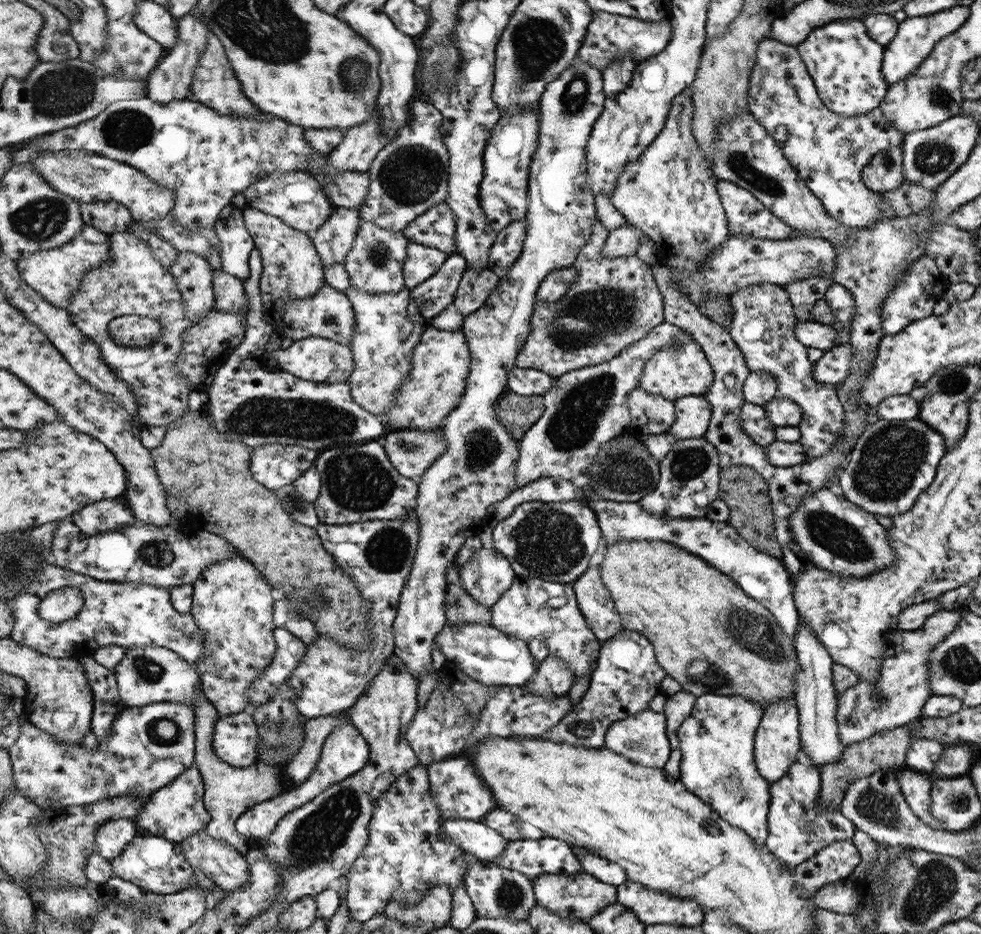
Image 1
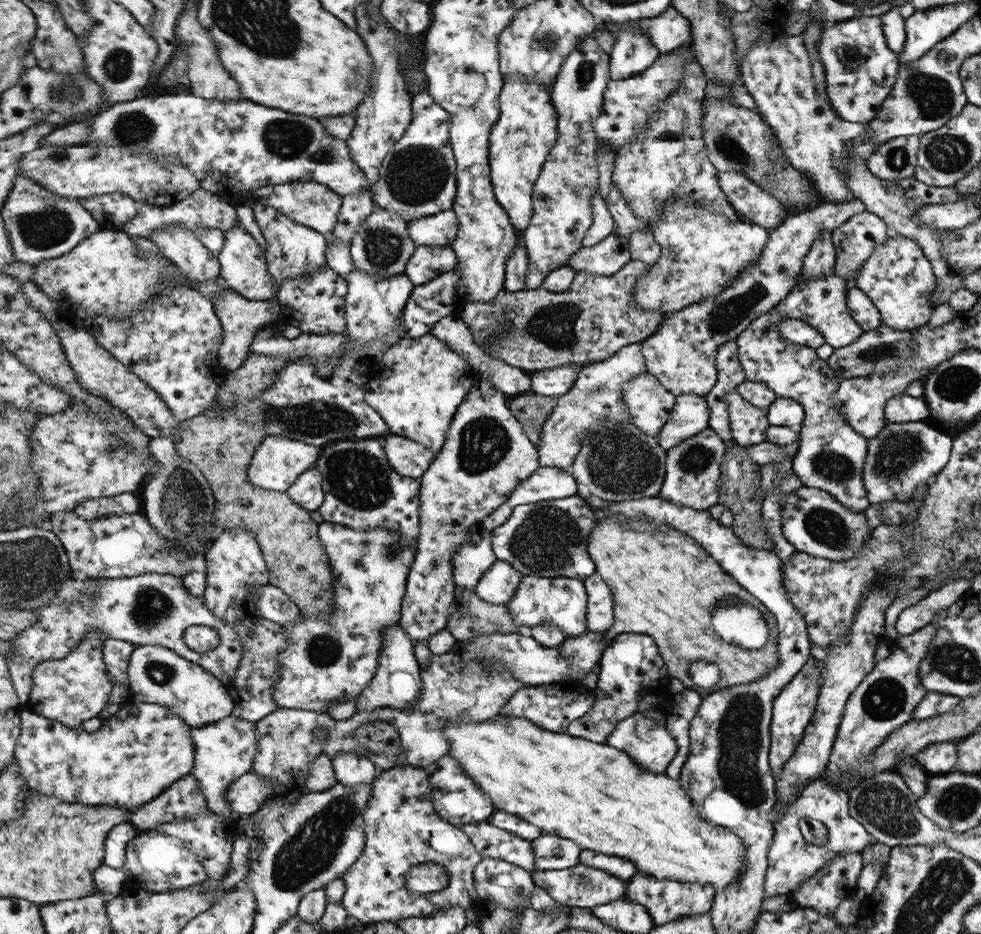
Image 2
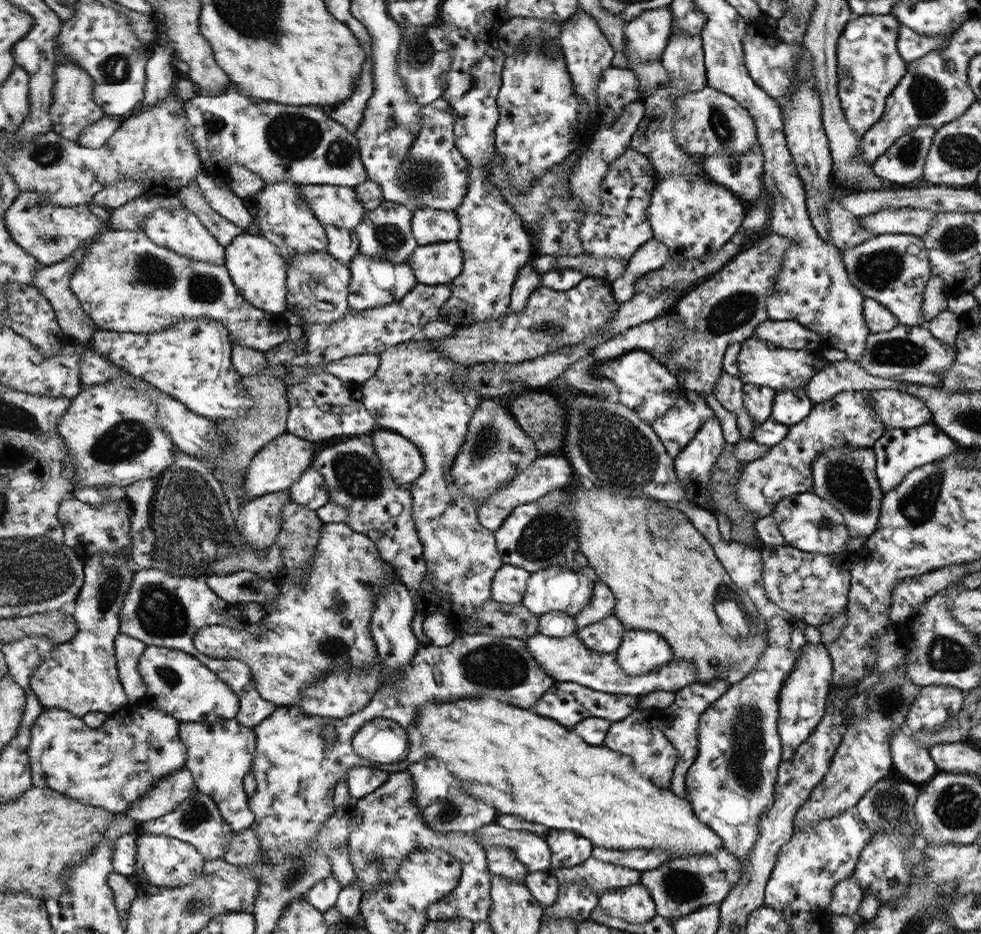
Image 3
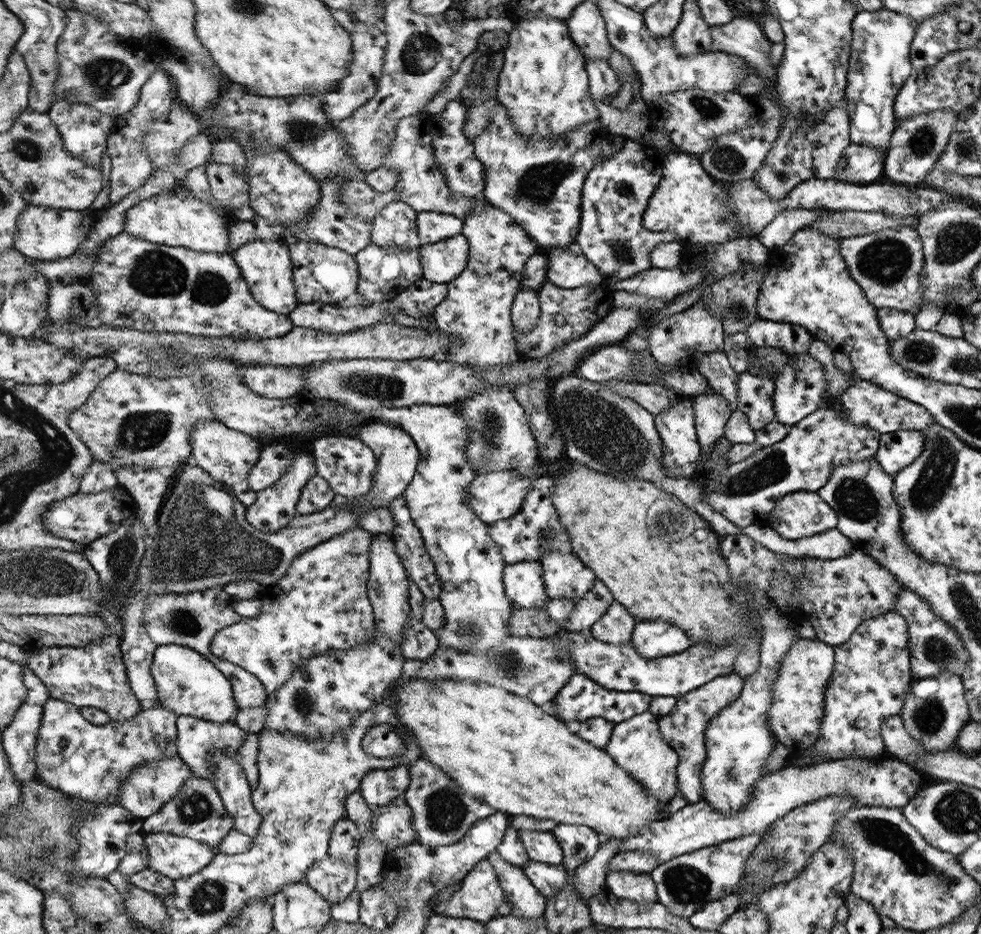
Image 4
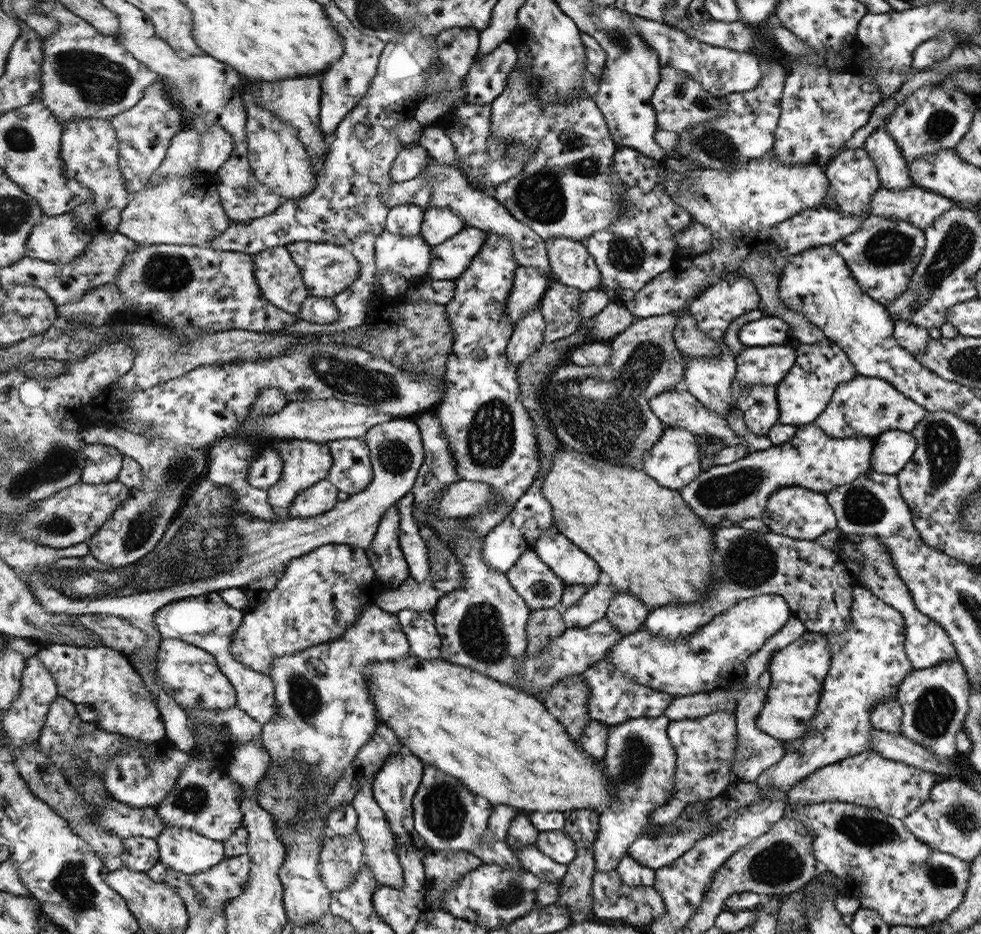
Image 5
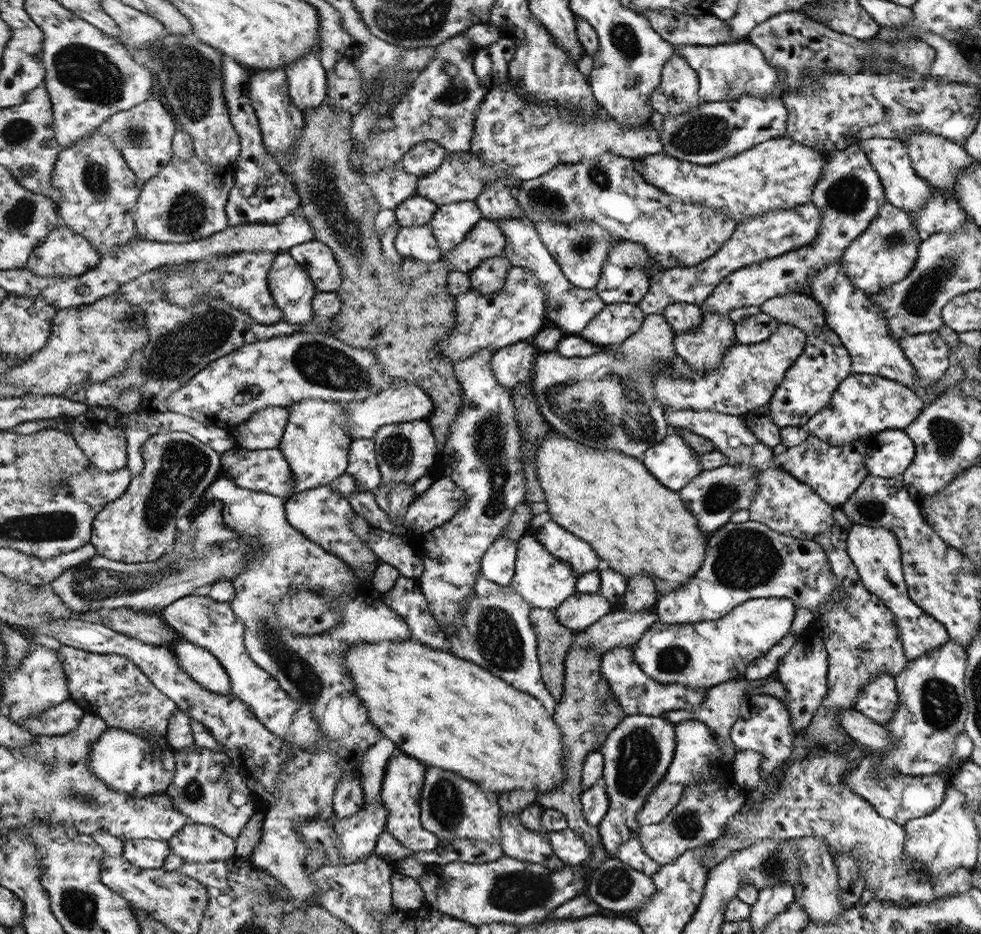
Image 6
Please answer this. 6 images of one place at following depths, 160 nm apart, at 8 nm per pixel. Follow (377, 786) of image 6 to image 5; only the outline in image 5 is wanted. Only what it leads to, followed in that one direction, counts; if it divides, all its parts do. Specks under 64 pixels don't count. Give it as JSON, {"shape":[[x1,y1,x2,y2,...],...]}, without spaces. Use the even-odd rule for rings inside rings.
{"shape":[[372,780,357,792,356,796,351,801,351,805,357,812,357,832,363,840,364,864,368,865,372,876,382,885,391,886,394,888,402,888,403,873,398,855,396,854,396,841,394,840,393,832,388,828,385,812,378,806,378,803,373,799]]}

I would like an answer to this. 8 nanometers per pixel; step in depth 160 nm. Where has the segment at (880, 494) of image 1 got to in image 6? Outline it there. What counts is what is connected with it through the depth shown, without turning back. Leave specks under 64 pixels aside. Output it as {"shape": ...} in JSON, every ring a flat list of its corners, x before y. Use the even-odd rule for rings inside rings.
{"shape":[[905,429,875,433,867,442,865,463,869,475,882,478,901,477,917,456,916,443]]}

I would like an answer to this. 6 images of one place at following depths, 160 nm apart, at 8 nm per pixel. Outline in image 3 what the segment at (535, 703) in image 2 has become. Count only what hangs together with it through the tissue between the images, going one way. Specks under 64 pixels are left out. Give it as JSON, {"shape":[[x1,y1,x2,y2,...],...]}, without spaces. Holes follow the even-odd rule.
{"shape":[[558,681,537,704,529,706,528,709,536,711,538,715,553,719,564,727,574,728,582,720,595,717,609,720,612,724,624,720,626,716,640,710,640,704,636,703,636,699,636,695,606,693,582,686,576,682]]}

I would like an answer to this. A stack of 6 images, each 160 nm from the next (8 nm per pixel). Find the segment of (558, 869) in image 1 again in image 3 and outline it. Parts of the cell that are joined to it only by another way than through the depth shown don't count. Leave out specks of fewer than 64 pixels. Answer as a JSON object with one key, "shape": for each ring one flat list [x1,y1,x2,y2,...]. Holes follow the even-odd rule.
{"shape":[[549,829,544,837,552,849,552,869,573,869,593,856,593,842,572,830]]}

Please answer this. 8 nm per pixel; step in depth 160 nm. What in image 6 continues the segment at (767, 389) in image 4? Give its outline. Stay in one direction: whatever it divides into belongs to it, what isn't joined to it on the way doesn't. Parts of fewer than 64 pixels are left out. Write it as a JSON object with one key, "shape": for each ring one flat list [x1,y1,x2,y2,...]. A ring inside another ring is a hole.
{"shape":[[768,404,749,410,741,416,745,424,753,431,757,438,766,446,775,448,782,442,781,429,771,418,771,410]]}

